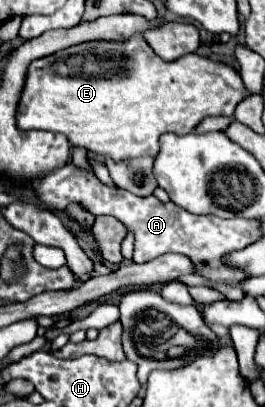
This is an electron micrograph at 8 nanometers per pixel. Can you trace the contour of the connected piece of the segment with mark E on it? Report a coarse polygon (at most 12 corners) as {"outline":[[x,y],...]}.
{"outline":[[143,36],[27,68],[17,128],[119,160],[231,116],[239,72]]}

